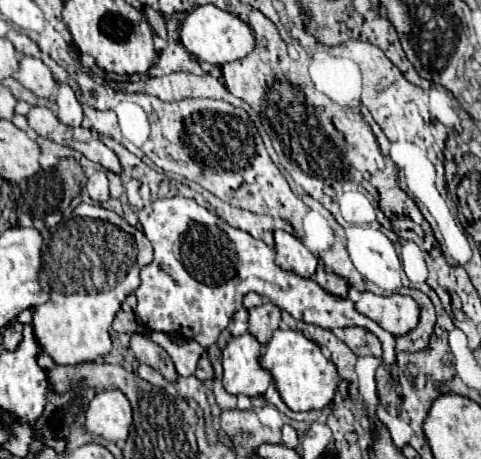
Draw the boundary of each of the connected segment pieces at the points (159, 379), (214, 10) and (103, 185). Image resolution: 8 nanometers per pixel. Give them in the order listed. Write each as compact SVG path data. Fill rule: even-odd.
M141 365L137 373L139 373L145 381L149 381L149 383L153 383L153 385L157 385L157 387L169 387L169 381L167 381L159 371L151 369L149 365Z
M201 5L195 11L191 11L185 21L181 23L181 43L191 51L197 59L203 59L213 65L223 65L227 61L237 61L249 55L255 47L255 35L249 23L241 21L237 15L223 11L215 5Z
M97 169L89 181L87 181L87 193L91 195L93 201L97 203L105 203L109 199L109 181L107 181L107 173L105 169Z

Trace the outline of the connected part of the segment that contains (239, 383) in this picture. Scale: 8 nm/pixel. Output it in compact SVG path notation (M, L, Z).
M243 333L231 339L223 351L223 385L233 395L263 395L271 383L271 373L259 365L261 345L253 335Z

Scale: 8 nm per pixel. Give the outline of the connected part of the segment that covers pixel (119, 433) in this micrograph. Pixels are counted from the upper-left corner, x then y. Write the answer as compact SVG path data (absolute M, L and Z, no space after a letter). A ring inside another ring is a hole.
M117 389L99 391L89 403L85 429L95 435L101 435L115 443L123 443L129 435L131 423L131 403Z

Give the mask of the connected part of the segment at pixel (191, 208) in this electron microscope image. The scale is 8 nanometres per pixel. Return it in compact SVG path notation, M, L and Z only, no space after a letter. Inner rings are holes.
M171 197L153 201L143 207L139 221L143 225L143 233L155 249L155 259L151 265L141 269L141 285L135 291L139 301L137 317L151 331L181 335L197 341L201 347L209 347L227 327L231 315L241 309L243 297L249 291L259 291L259 295L265 295L271 303L305 323L323 329L369 329L383 345L383 363L389 371L395 371L395 337L391 333L361 315L349 299L325 293L313 279L281 271L275 265L275 251L271 247L253 239L249 233L231 227L215 213L197 205L193 199Z

